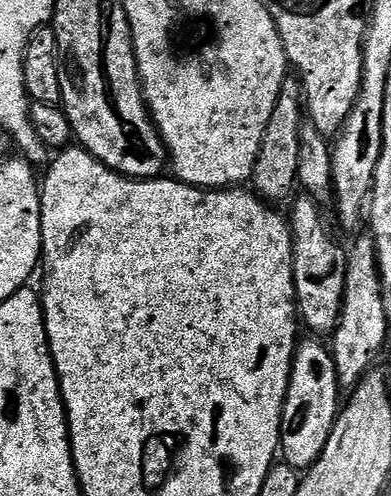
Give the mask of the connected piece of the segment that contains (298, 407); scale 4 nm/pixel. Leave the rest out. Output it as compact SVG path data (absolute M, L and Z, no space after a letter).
M309 338L296 345L293 353L293 362L289 365L289 387L285 389L285 404L281 407L281 443L279 445L280 455L284 463L298 470L308 470L313 467L314 462L321 457L321 451L325 449L327 438L331 434L334 422L337 421L339 411L339 400L337 394L339 387L337 383L336 368L332 360L330 349L320 344L320 339Z

